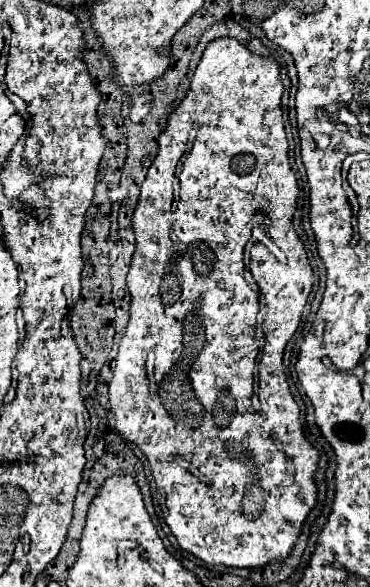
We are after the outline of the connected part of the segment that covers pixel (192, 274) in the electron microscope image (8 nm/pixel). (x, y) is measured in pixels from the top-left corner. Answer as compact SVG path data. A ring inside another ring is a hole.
M221 37L221 39L211 41L197 65L187 97L171 113L167 121L167 129L159 137L159 153L153 165L149 167L149 173L141 185L141 197L133 213L133 231L137 237L137 245L135 245L135 255L133 255L131 269L127 275L127 285L131 293L131 309L129 309L131 319L121 339L117 367L109 383L109 403L115 415L115 431L123 439L135 443L145 453L151 465L151 473L153 473L160 496L159 500L164 500L167 507L167 516L164 520L169 525L171 533L175 535L177 543L181 545L181 549L195 555L207 565L253 569L253 567L265 567L269 561L287 559L293 545L297 543L301 535L307 515L317 505L317 483L313 475L319 463L319 451L303 435L301 421L299 421L299 405L295 403L291 395L291 389L285 379L285 369L283 369L285 345L289 343L289 339L299 327L301 313L312 291L314 279L305 247L293 228L295 205L299 199L299 185L289 165L289 144L285 127L283 127L281 105L279 105L281 93L283 93L283 83L279 75L279 63L275 59L261 57L231 37ZM181 159L183 159L183 165L181 165L181 175L179 175L179 195L175 197L173 177L175 177L177 163ZM254 220L261 223L263 227L269 228L265 229L266 237L252 236ZM163 299L175 299L175 303L165 305ZM254 387L258 387L258 401L255 404L257 409L253 409L252 406Z

